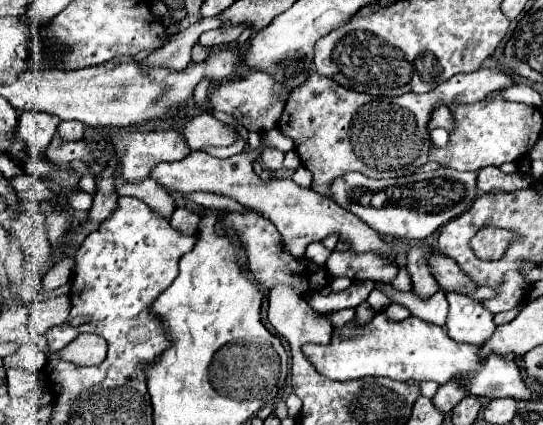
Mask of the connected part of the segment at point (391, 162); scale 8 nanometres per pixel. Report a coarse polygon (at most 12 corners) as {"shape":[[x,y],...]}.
{"shape":[[311,69],[277,129],[311,189],[347,171],[417,173],[437,105],[471,105],[507,73],[369,97]]}

